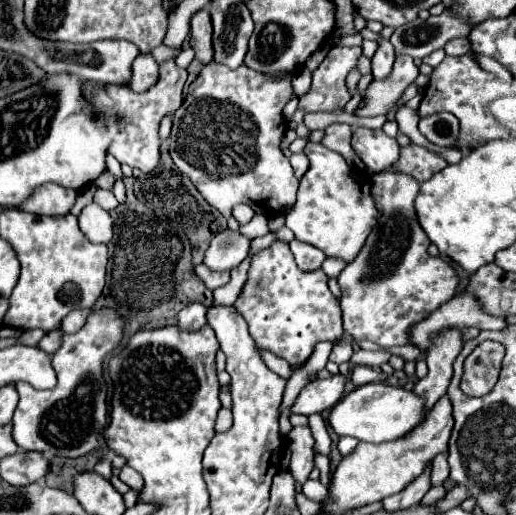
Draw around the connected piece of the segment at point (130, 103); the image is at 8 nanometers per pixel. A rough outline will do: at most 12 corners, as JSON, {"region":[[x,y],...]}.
{"region":[[159,64],[159,82],[83,86],[103,114],[123,130],[109,152],[149,174],[161,158],[159,122],[183,102],[187,70]]}

